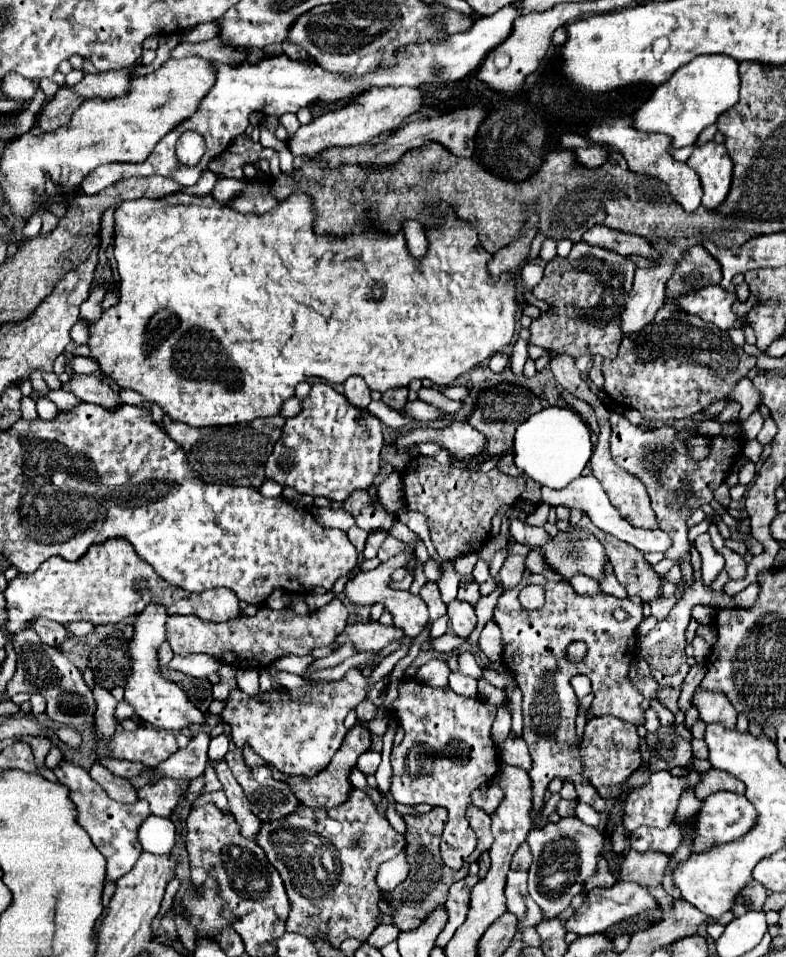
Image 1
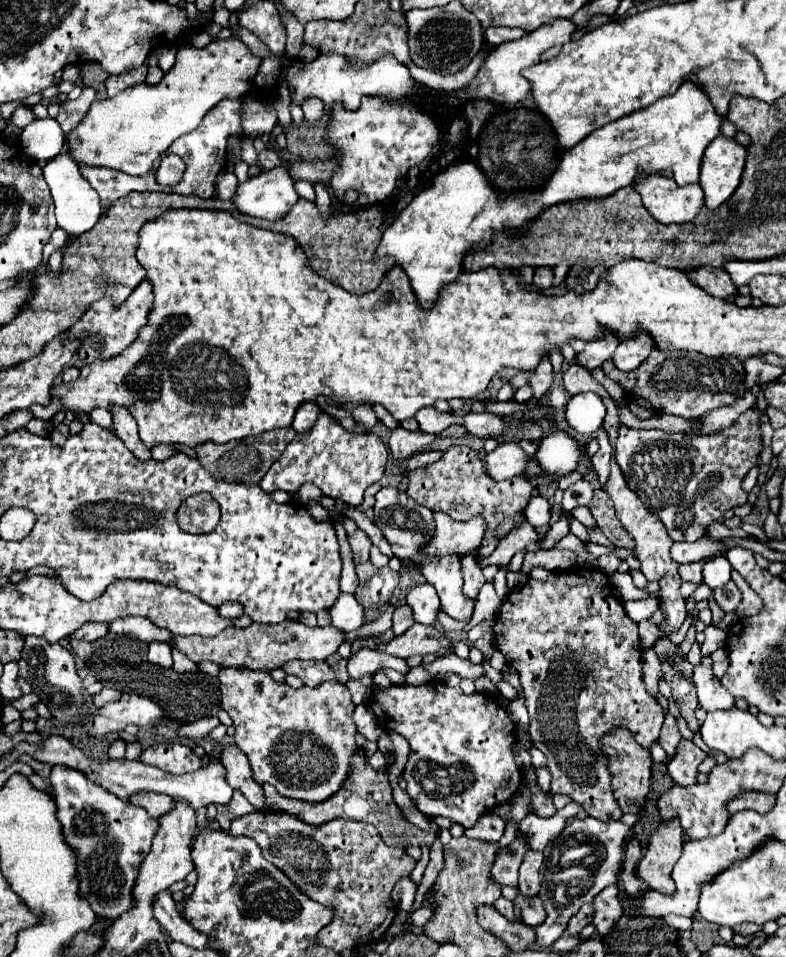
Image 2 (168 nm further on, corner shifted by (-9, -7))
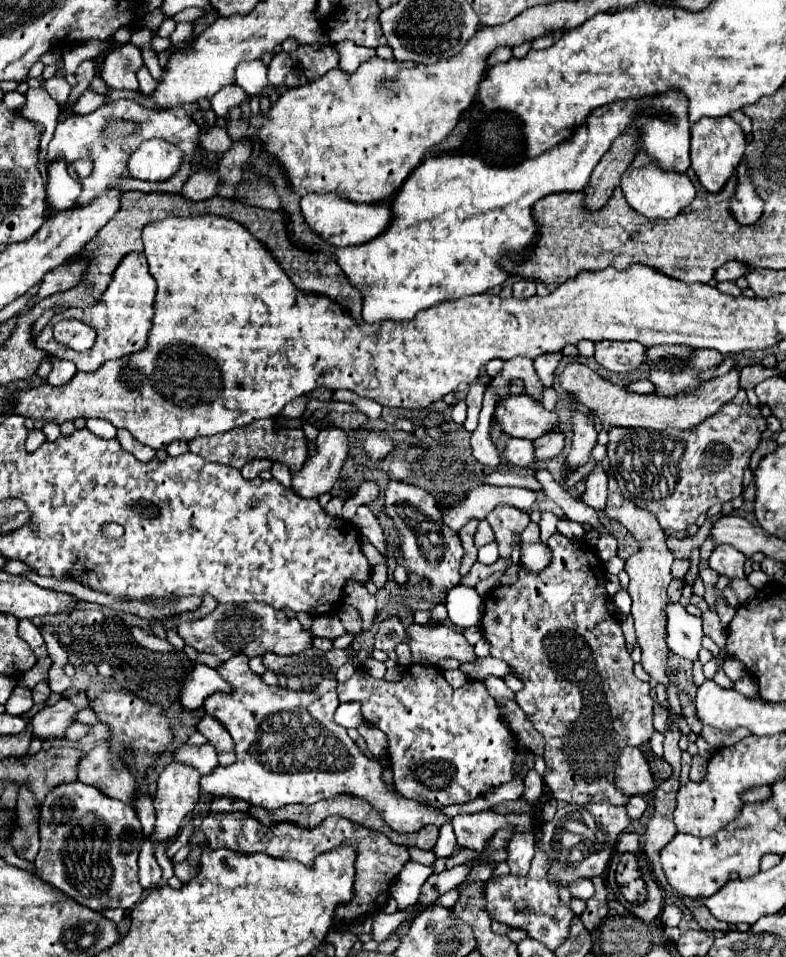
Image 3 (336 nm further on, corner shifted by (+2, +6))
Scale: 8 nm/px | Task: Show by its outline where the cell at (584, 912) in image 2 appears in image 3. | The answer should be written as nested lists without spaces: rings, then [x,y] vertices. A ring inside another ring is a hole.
[[[590,879],[588,881],[572,881],[572,885],[568,889],[570,889],[572,897],[580,897],[584,901],[588,901],[594,895],[594,885]]]

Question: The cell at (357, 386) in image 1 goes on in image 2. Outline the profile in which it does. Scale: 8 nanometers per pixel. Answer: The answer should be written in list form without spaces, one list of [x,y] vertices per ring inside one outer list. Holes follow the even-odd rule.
[[[369,404],[357,406],[357,408],[351,412],[351,416],[353,416],[355,422],[361,426],[357,432],[367,432],[367,430],[371,430],[371,428],[377,424],[377,416],[375,416],[375,412],[373,412],[373,408],[371,408]]]

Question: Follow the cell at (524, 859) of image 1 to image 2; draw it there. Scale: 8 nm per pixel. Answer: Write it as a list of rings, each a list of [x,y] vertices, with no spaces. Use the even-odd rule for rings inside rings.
[[[529,850],[525,854],[525,860],[519,868],[519,890],[527,896],[537,896],[541,888],[539,880],[539,868],[543,864],[543,854],[537,850]]]

